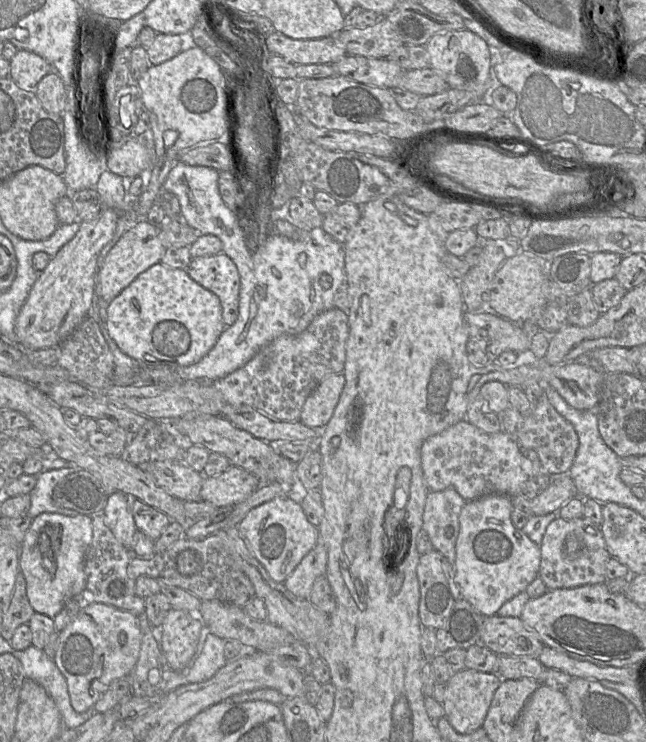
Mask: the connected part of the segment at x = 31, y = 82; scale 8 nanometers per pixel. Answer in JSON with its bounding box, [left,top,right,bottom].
[9,50,52,91]

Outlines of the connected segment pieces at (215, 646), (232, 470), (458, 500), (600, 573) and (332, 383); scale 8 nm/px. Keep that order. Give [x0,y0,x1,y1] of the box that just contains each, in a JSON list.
[[159,633,228,693],[200,466,260,507],[422,487,466,566],[539,517,611,590],[299,373,345,431]]

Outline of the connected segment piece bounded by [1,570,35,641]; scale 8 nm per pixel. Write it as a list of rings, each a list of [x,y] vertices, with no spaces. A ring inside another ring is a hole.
[[[19,570],[9,607],[4,613],[1,635],[10,641],[15,630],[22,624],[28,624],[35,613],[26,593],[26,580]]]

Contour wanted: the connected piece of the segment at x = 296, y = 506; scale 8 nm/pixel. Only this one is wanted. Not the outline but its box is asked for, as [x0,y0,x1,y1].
[238,493,320,583]

